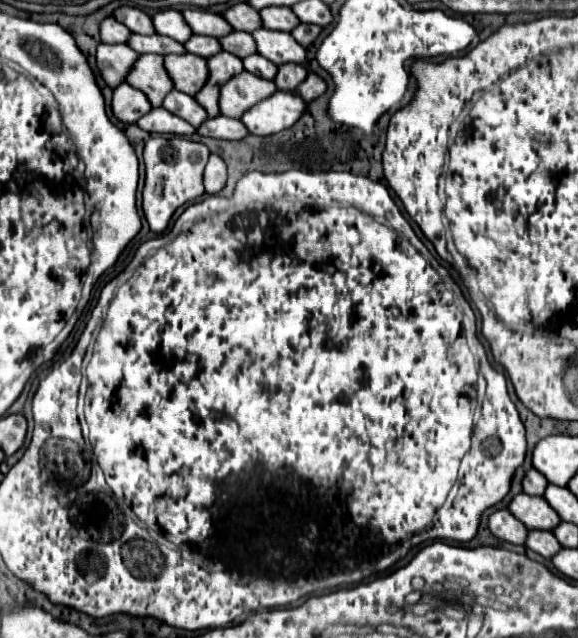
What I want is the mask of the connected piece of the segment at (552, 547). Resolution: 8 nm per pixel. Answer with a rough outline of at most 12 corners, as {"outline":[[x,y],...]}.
{"outline":[[529,530],[525,546],[551,558],[561,546],[547,530]]}

